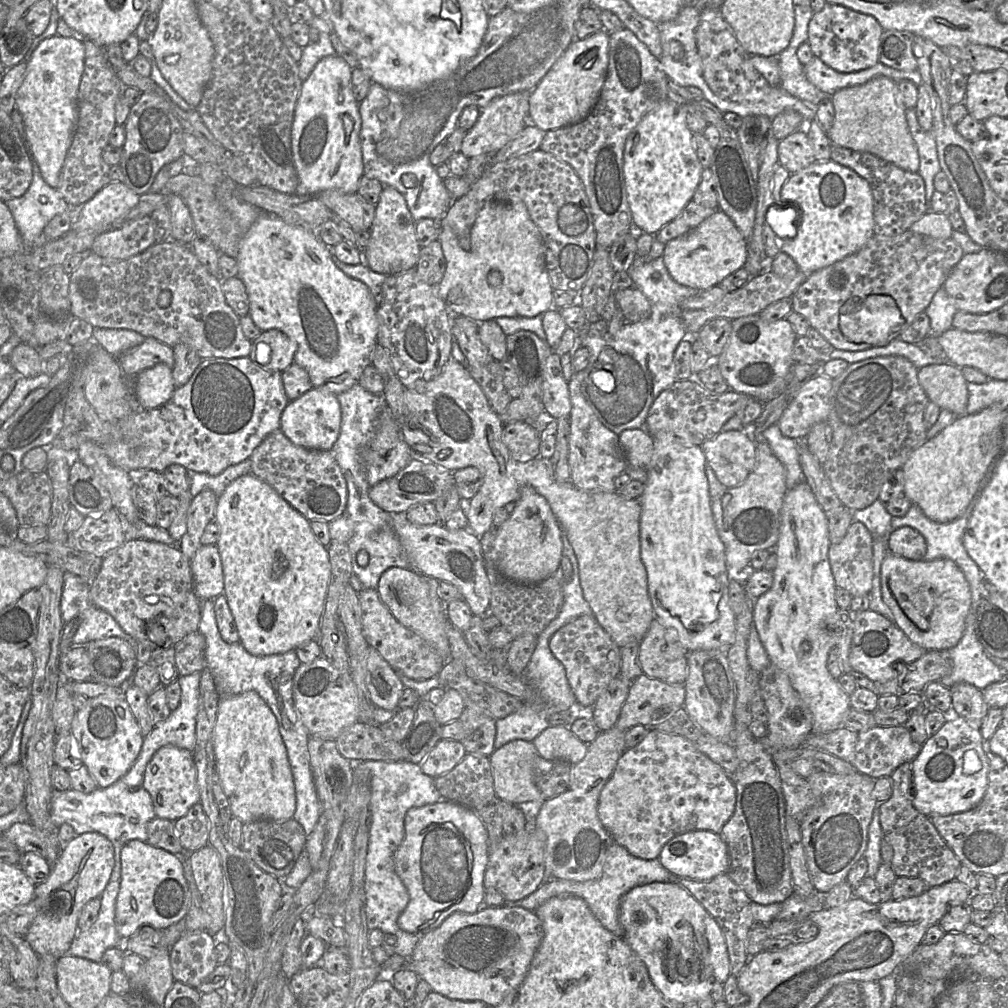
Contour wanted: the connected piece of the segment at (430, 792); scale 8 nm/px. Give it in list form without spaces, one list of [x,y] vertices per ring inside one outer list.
[[[366,760],[354,762],[364,764],[370,772],[371,827],[368,850],[365,861],[364,891],[366,897],[365,913],[369,930],[380,929],[384,934],[397,937],[395,954],[391,955],[382,965],[382,973],[395,973],[407,967],[412,952],[420,935],[405,932],[399,928],[397,919],[409,902],[409,894],[403,882],[395,872],[394,854],[405,836],[404,817],[412,807],[436,803],[441,800],[434,778],[425,774],[420,764],[407,761]]]

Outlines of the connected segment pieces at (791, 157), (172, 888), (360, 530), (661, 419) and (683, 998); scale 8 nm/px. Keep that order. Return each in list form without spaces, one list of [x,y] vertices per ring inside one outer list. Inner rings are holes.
[[[798,130],[781,139],[777,147],[779,163],[795,174],[816,162],[807,134]]]
[[[130,840],[124,845],[121,850],[120,889],[115,907],[115,927],[123,940],[144,926],[164,930],[179,922],[187,915],[190,900],[183,857],[140,840]]]
[[[355,384],[347,391],[336,395],[341,409],[341,425],[337,441],[331,452],[337,461],[347,484],[345,514],[353,523],[353,535],[347,545],[351,556],[352,575],[350,585],[360,592],[363,589],[377,589],[379,579],[390,567],[411,568],[410,562],[392,527],[392,514],[378,507],[369,497],[370,486],[362,462],[362,450],[374,436],[379,414],[388,407],[382,395],[365,390]],[[390,525],[390,528],[387,528]],[[364,550],[369,555],[366,566],[357,563],[357,554]]]
[[[675,381],[652,403],[645,429],[651,436],[660,431],[670,432],[681,445],[687,448],[701,447],[704,442],[713,439],[721,431],[722,426],[751,399],[754,398],[732,390],[715,394],[695,381]]]
[[[652,882],[630,889],[621,898],[619,921],[624,928],[624,940],[645,963],[655,987],[670,1001],[679,1005],[699,1002],[711,994],[715,984],[724,984],[730,975],[729,955],[721,928],[703,905],[677,882]]]

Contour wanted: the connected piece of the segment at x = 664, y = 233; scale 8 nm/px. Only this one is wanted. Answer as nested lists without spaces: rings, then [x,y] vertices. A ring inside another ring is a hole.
[[[691,200],[675,219],[657,232],[654,238],[666,244],[670,240],[685,235],[695,229],[701,222],[710,217],[717,210],[720,209],[704,207]]]

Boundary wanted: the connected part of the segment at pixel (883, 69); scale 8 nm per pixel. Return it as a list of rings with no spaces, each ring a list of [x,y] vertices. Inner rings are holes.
[[[814,56],[813,59],[804,66],[804,71],[807,79],[825,96],[830,97],[840,89],[862,85],[877,76],[888,77],[896,83],[901,80],[910,80],[917,87],[921,83],[921,75],[918,70],[897,70],[883,65],[880,62],[870,68],[857,72],[841,73],[830,68],[818,57]]]

